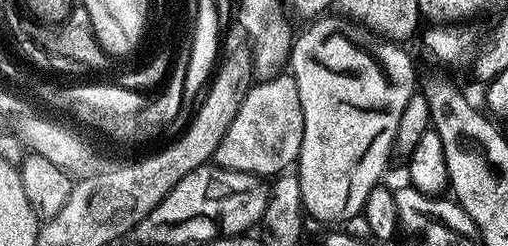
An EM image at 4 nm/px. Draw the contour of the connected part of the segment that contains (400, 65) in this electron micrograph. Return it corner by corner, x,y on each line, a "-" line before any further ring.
317,17
306,26
309,28
294,41
293,52
290,55
288,52
287,67
299,89
303,109
303,145
295,169
301,178
304,214
310,220
329,223
325,225
341,225
346,219
364,212
371,189
382,182
381,174
389,163
389,154
395,151
403,113
411,97
418,94
419,87
417,67
412,57
401,48
404,46
382,41
373,31
344,18
327,18

